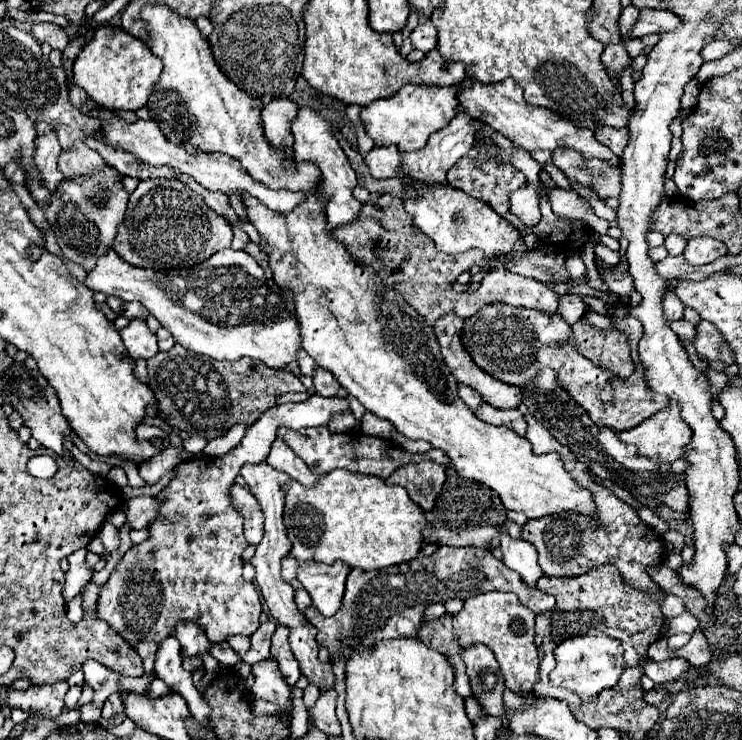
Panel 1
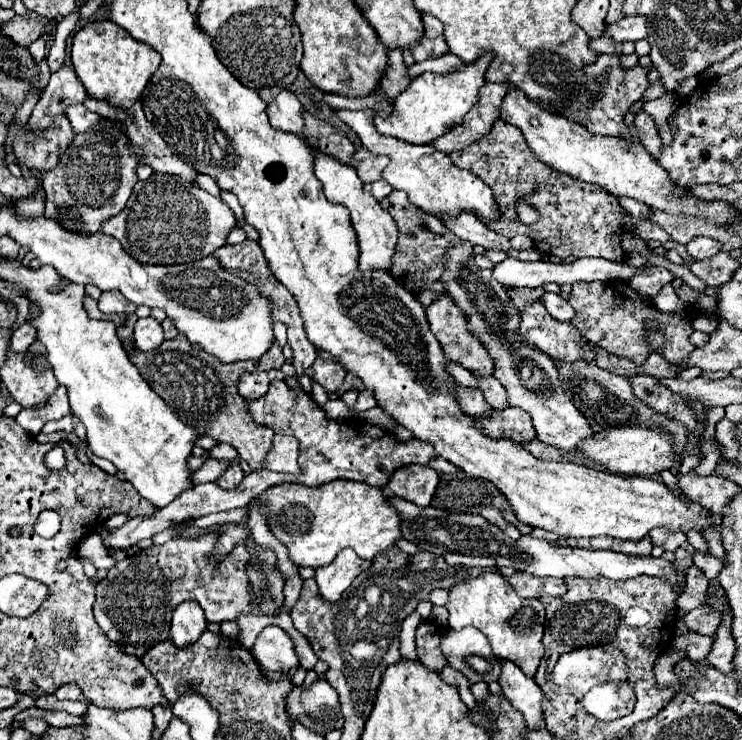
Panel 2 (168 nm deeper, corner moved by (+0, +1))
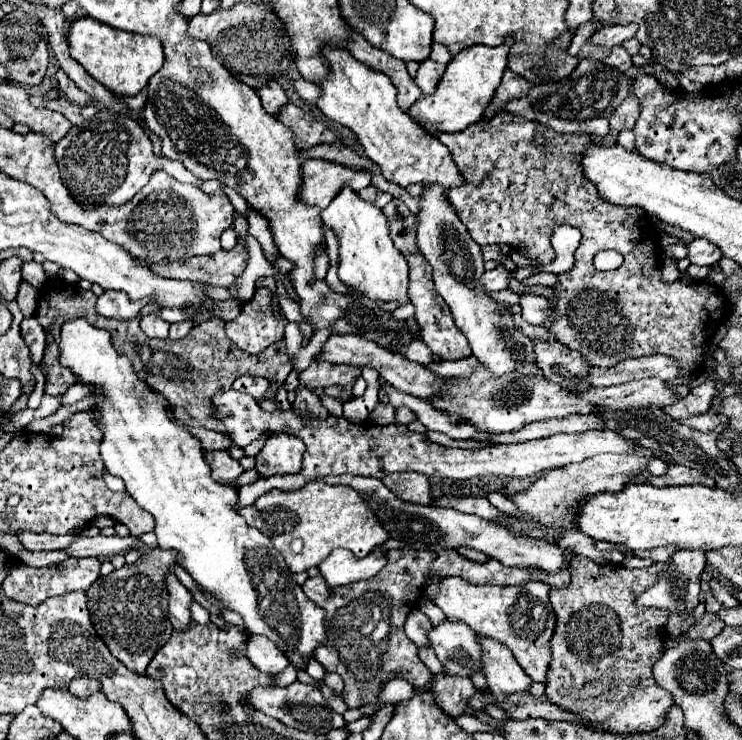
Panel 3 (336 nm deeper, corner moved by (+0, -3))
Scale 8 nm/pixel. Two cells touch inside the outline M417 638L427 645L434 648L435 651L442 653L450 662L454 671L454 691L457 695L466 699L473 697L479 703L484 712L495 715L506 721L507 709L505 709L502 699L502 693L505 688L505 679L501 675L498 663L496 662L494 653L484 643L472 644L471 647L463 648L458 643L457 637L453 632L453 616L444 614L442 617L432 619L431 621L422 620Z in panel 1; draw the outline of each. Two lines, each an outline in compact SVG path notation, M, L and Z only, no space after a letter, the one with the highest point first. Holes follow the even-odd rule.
M444 614L442 617L431 621L422 620L417 638L427 647L434 648L435 651L446 656L454 671L453 687L456 694L463 699L474 698L471 685L469 685L468 674L466 674L465 663L460 655L463 647L458 643L457 637L454 636L453 616Z
M484 643L472 644L471 647L462 648L460 655L475 700L484 712L506 721L507 709L502 699L505 679L492 650Z

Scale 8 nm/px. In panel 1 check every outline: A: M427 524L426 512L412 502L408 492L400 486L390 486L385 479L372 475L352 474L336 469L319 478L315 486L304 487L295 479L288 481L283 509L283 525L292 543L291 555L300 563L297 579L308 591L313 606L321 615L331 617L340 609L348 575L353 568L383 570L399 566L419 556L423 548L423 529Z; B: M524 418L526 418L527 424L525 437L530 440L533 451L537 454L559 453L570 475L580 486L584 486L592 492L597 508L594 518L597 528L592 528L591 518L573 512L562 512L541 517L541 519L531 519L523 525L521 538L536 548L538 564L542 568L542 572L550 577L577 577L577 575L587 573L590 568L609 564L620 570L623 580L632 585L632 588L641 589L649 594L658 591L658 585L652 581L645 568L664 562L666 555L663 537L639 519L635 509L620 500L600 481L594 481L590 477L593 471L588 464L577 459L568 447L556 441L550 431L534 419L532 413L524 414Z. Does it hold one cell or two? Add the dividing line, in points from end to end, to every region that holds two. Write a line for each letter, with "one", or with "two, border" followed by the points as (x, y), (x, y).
A: two, border (300, 564), (307, 561), (329, 564), (340, 560), (353, 567)
B: one

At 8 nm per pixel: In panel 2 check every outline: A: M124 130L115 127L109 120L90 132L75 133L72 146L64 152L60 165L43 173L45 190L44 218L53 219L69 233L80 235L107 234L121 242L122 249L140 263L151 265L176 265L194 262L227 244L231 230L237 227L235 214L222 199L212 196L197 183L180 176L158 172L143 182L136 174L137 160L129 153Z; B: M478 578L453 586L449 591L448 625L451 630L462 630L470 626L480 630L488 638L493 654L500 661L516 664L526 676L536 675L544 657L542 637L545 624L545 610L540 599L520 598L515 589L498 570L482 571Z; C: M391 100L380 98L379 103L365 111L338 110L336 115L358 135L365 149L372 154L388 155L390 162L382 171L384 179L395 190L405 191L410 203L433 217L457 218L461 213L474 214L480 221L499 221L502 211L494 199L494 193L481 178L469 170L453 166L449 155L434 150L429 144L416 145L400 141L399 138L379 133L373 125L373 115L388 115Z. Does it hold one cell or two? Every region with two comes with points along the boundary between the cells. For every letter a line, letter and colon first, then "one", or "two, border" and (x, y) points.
A: two, border (138, 180), (131, 190), (124, 209), (110, 217), (101, 226), (101, 231)
B: one
C: one

